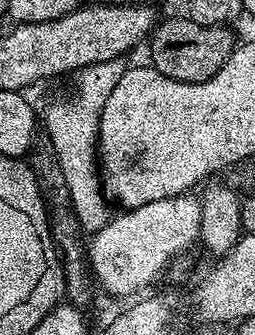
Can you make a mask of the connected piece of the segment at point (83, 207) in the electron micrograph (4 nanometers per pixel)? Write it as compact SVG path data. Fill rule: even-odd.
M112 59L103 61L99 65L85 67L76 72L72 80L77 92L62 103L51 104L49 112L43 115L44 122L45 119L49 122L47 134L53 140L53 148L63 169L63 177L67 177L67 189L71 189L73 208L81 219L82 228L89 233L99 230L107 222L107 214L105 215L107 200L99 174L97 134L103 105L107 97L111 97L111 89L115 89L119 77L123 77L125 70L127 70L126 64L121 59Z

